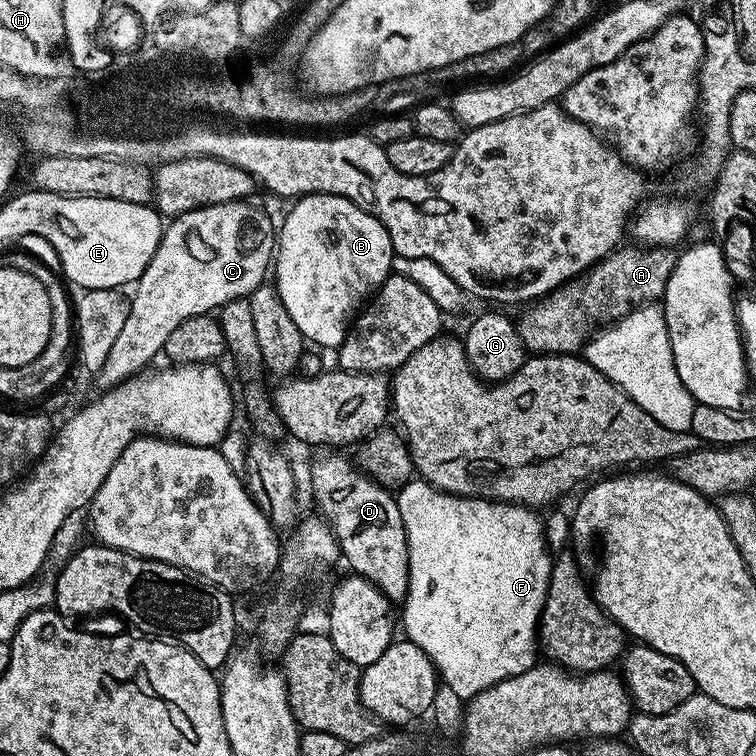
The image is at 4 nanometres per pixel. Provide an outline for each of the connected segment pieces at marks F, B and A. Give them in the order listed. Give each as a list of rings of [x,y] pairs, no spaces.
[[[412,478],[401,485],[395,497],[398,510],[402,513],[402,522],[406,526],[410,554],[410,586],[406,598],[402,601],[403,635],[431,658],[432,663],[439,668],[439,679],[449,684],[454,694],[461,698],[477,696],[482,690],[533,668],[538,663],[538,625],[544,605],[548,602],[548,587],[554,563],[553,553],[548,553],[548,544],[544,541],[544,524],[536,517],[539,515],[522,504],[505,504],[503,500],[481,500],[479,496],[452,496],[449,492],[440,492],[434,485],[419,478]]]
[[[310,194],[299,197],[293,204],[296,205],[284,216],[284,225],[278,228],[278,243],[274,249],[274,286],[282,298],[282,306],[286,306],[290,318],[294,318],[294,326],[302,330],[305,341],[320,350],[335,350],[346,338],[350,321],[392,272],[394,253],[390,234],[386,234],[386,226],[382,226],[378,218],[341,196]]]
[[[631,246],[621,247],[609,253],[599,263],[593,265],[585,275],[583,284],[580,280],[571,281],[555,292],[549,293],[544,300],[537,301],[522,318],[519,317],[517,328],[525,349],[537,355],[571,355],[581,351],[589,339],[591,330],[584,324],[584,318],[588,322],[597,324],[609,324],[620,320],[633,308],[659,301],[665,292],[666,282],[676,265],[677,251],[672,248],[645,248]]]

